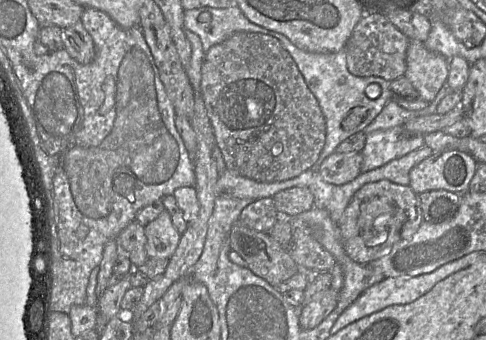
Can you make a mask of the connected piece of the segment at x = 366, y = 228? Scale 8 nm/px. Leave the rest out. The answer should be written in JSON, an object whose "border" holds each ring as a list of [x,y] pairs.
{"border":[[[379,180],[366,183],[353,195],[337,224],[347,255],[367,264],[388,254],[397,242],[410,238],[423,221],[419,196],[409,185]]]}

